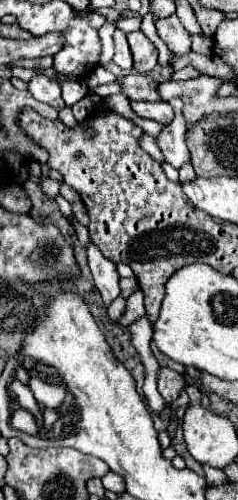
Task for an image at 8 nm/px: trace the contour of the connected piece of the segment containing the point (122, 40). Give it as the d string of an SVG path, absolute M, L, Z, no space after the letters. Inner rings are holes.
M116 30L114 32L114 48L116 48L116 54L114 54L114 62L124 68L124 70L132 70L132 54L128 50L128 42L126 42L126 34L122 30Z

